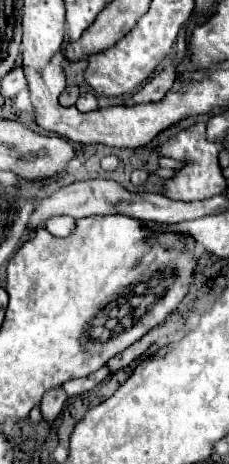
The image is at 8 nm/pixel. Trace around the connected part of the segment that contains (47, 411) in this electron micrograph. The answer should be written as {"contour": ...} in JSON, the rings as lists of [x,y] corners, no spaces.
{"contour":[[[53,387],[51,391],[47,391],[47,395],[43,395],[41,399],[41,413],[45,421],[55,421],[63,403],[67,399],[67,393],[63,391],[63,387]]]}

